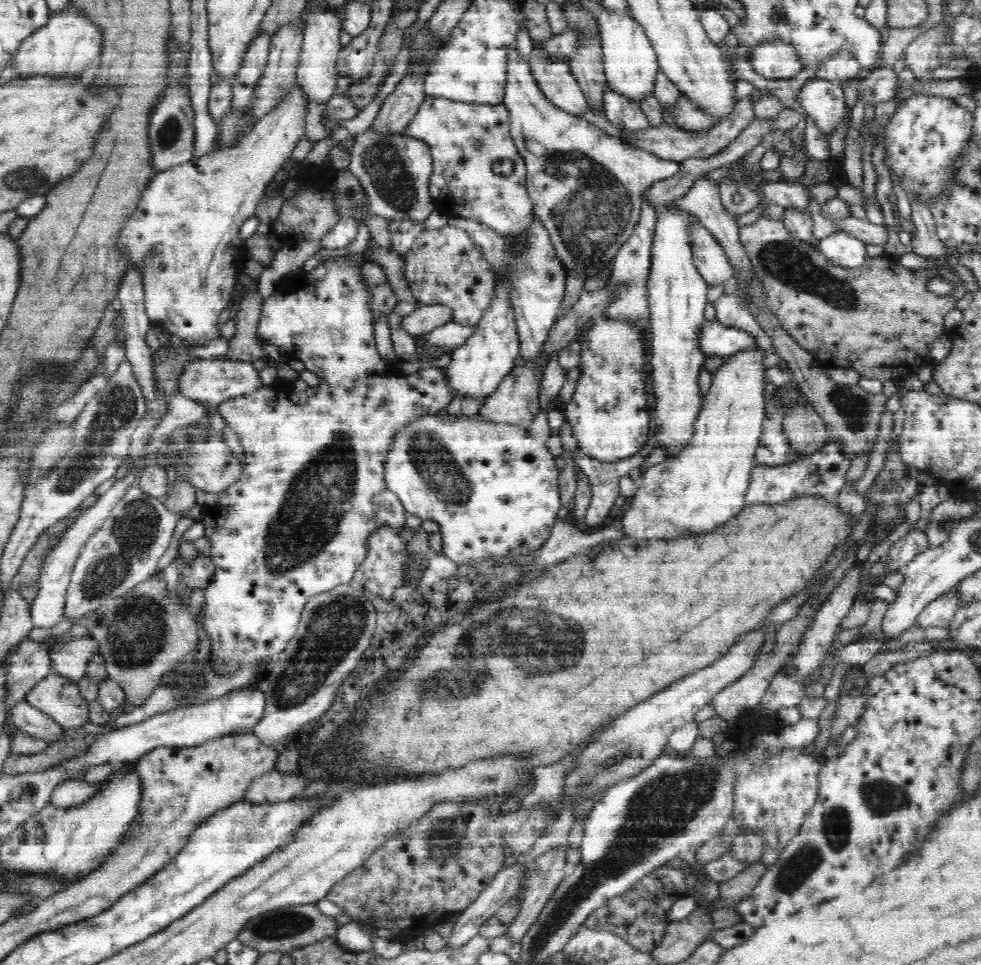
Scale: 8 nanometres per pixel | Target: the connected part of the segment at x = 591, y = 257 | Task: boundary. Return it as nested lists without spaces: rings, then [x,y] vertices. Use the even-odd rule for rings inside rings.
[[[515,46],[510,52],[508,52],[505,97],[503,98],[502,103],[509,112],[509,133],[527,166],[527,190],[528,195],[530,195],[532,200],[532,205],[535,206],[536,218],[540,218],[541,223],[550,235],[550,241],[552,241],[557,258],[561,261],[561,264],[566,270],[574,270],[576,274],[584,276],[585,280],[600,276],[604,270],[611,268],[622,244],[624,244],[628,240],[628,237],[633,234],[636,224],[639,223],[640,212],[643,211],[642,200],[644,192],[646,192],[649,187],[652,187],[652,184],[664,180],[665,178],[676,176],[676,174],[680,172],[680,163],[660,158],[644,149],[638,149],[634,148],[634,146],[626,145],[618,140],[618,138],[606,134],[602,129],[596,127],[596,125],[586,121],[586,119],[574,116],[573,114],[568,114],[565,110],[558,108],[553,102],[550,102],[550,100],[544,96],[544,93],[537,85],[536,79],[533,77],[530,63],[525,61],[522,56],[518,55],[515,51]],[[528,142],[538,142],[538,144],[543,144],[546,147],[545,154],[543,156],[536,156],[528,151],[528,149],[526,149],[526,144],[528,144]]]

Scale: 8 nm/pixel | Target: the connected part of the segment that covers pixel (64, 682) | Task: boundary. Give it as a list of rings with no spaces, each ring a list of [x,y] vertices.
[[[58,673],[48,674],[25,697],[34,709],[54,719],[63,730],[82,728],[90,722],[90,702],[80,695],[77,682]]]

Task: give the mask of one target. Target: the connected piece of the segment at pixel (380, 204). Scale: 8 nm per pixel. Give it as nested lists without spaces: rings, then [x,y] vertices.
[[[371,126],[353,138],[349,171],[356,176],[364,188],[368,198],[368,215],[380,216],[390,221],[426,221],[435,210],[432,196],[429,194],[429,180],[433,173],[433,160],[429,146],[423,140],[404,136],[403,130],[394,132],[392,136],[383,136],[383,134],[377,134],[375,130],[372,130]]]

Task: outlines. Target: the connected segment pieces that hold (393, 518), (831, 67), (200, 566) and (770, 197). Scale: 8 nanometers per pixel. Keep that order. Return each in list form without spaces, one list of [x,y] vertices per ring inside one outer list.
[[[386,488],[382,492],[378,492],[372,498],[372,505],[374,505],[375,521],[379,526],[387,526],[393,530],[405,528],[406,518],[409,514],[394,492]]]
[[[846,50],[828,55],[827,59],[817,63],[817,66],[813,76],[818,79],[830,80],[840,86],[842,81],[862,76],[863,73],[858,59],[852,55],[852,52]]]
[[[179,554],[173,562],[178,566],[179,576],[182,578],[184,586],[190,588],[190,590],[205,589],[213,580],[216,565],[210,557],[198,554],[188,565],[184,561],[184,556]]]
[[[762,180],[758,188],[763,190],[767,203],[780,205],[784,209],[796,208],[798,211],[810,213],[809,190],[802,184]]]

